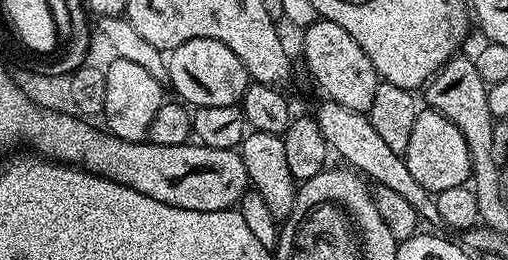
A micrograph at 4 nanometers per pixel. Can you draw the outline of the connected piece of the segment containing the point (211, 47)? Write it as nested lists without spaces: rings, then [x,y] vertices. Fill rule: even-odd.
[[[193,38],[170,49],[166,61],[169,84],[175,87],[174,95],[184,105],[195,108],[236,106],[242,101],[249,77],[245,66],[241,66],[241,58],[237,58],[229,46],[213,38]]]

